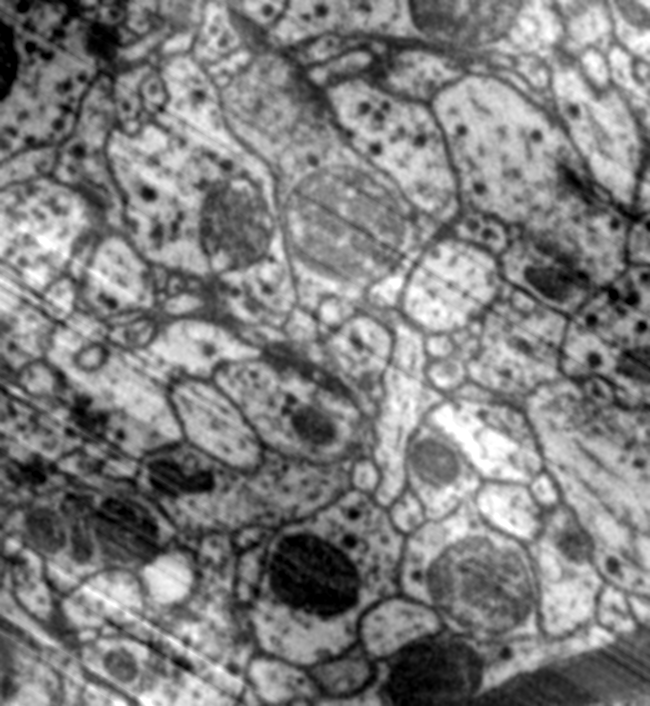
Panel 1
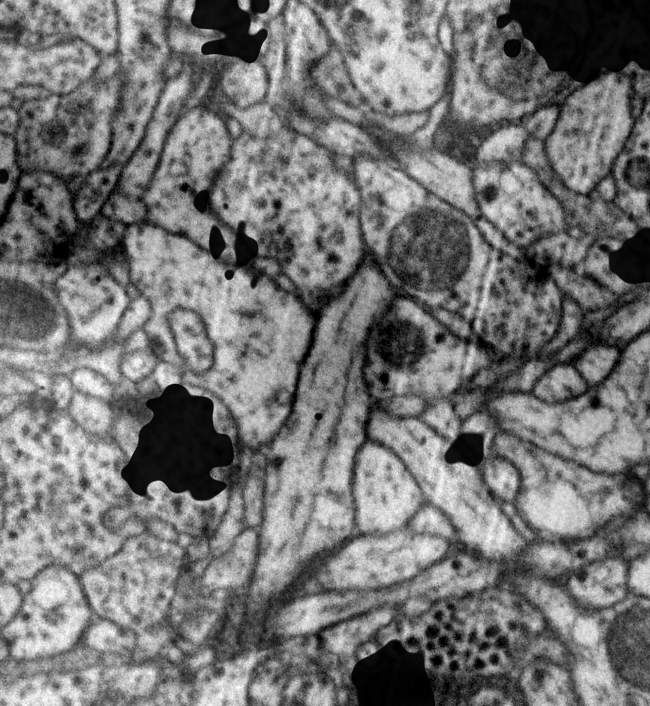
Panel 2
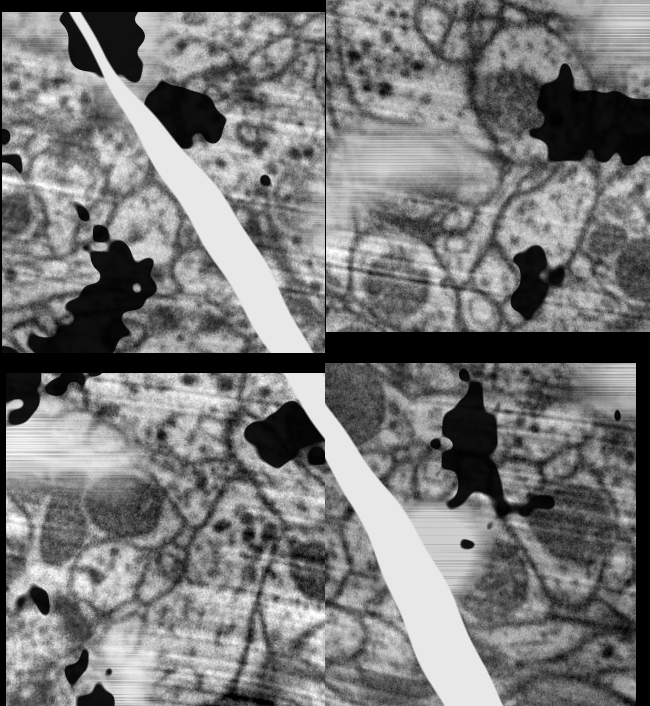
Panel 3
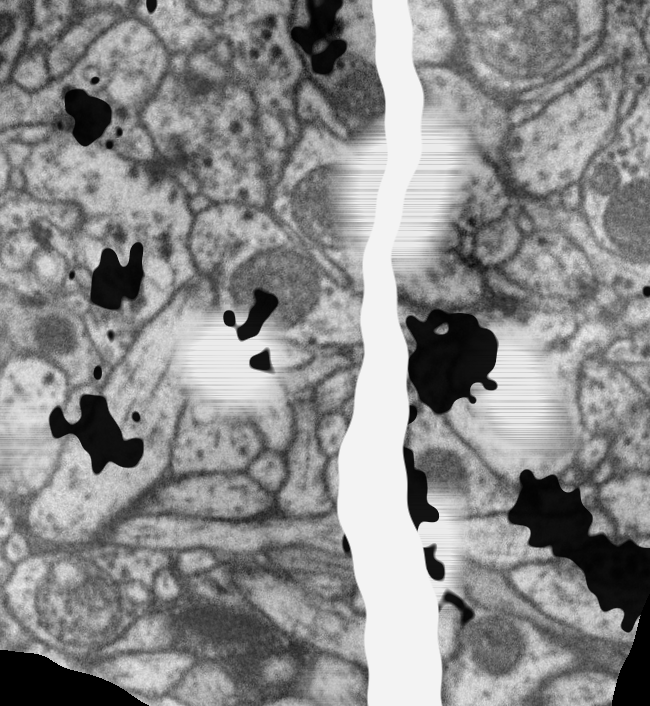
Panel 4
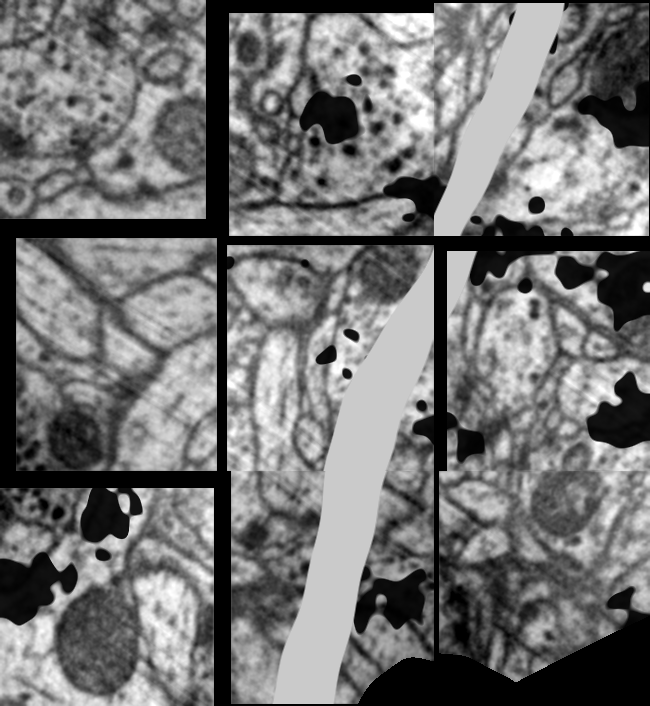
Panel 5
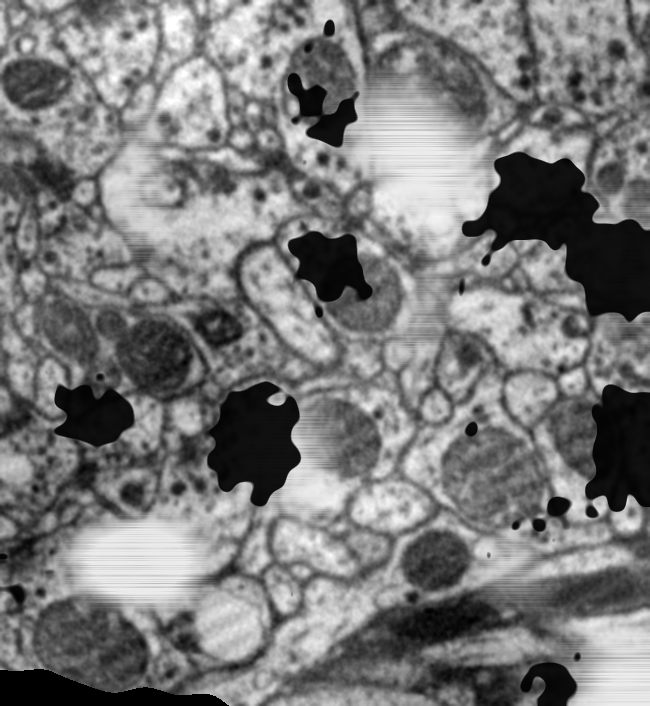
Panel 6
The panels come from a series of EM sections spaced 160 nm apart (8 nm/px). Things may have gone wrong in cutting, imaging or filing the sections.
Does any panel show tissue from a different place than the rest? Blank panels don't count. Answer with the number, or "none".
none

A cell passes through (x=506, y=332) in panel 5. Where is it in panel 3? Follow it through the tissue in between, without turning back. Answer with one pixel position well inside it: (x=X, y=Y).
(x=495, y=277)

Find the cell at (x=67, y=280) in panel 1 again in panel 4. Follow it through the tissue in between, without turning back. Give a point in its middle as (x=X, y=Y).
(x=64, y=56)

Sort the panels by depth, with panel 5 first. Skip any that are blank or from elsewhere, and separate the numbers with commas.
5, 2, 4, 3, 6, 1

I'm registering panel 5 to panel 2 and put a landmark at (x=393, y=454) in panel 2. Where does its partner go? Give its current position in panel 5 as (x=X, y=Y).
(x=199, y=318)

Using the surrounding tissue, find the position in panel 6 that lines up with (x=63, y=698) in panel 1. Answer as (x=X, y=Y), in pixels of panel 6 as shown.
(x=70, y=515)

